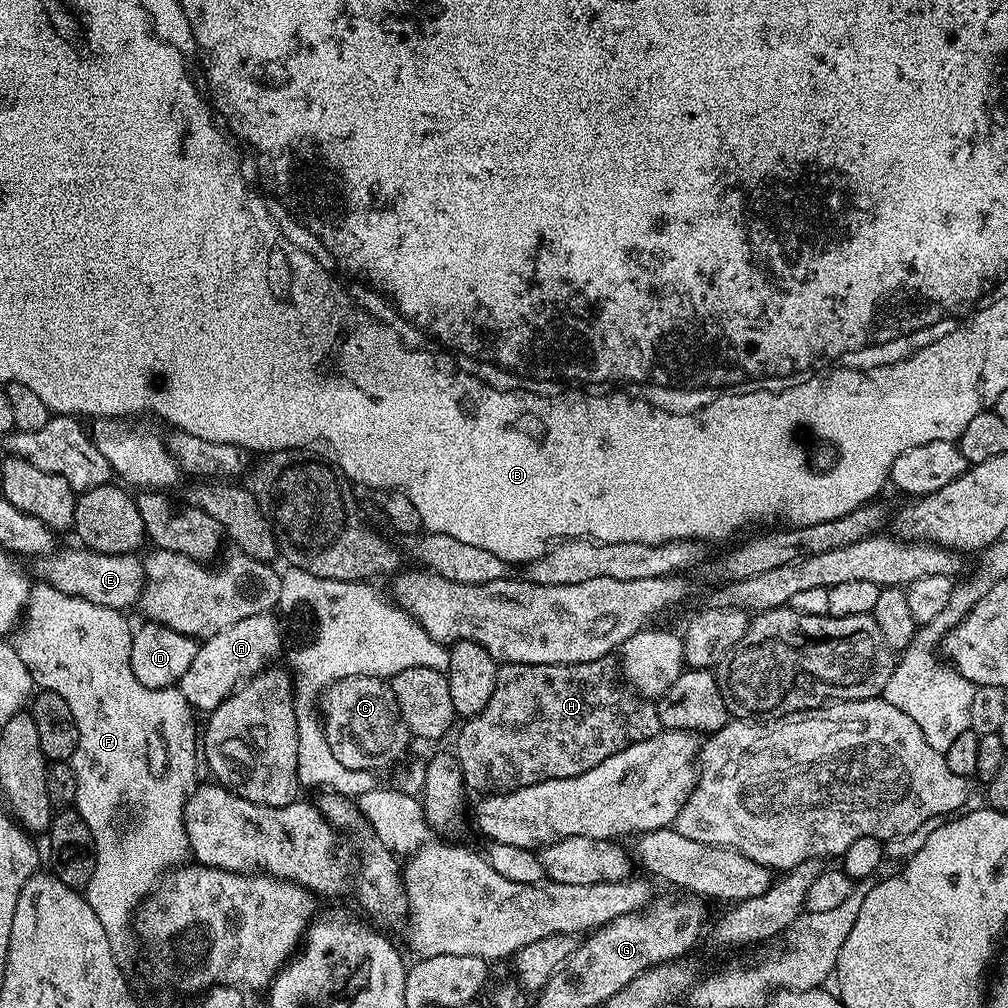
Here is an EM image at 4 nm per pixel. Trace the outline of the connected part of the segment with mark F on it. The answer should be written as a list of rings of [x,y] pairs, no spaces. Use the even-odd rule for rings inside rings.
[[[36,582],[29,587],[22,627],[14,636],[16,653],[32,676],[33,685],[66,698],[66,706],[70,706],[78,726],[78,746],[70,761],[78,782],[74,808],[89,827],[95,848],[93,873],[82,894],[110,934],[127,928],[129,931],[137,907],[161,877],[189,859],[184,807],[189,792],[198,784],[198,724],[196,728],[194,710],[179,687],[151,688],[134,678],[134,670],[130,670],[134,628],[124,616],[127,615],[123,611],[98,606],[86,598],[62,594],[54,586]]]

